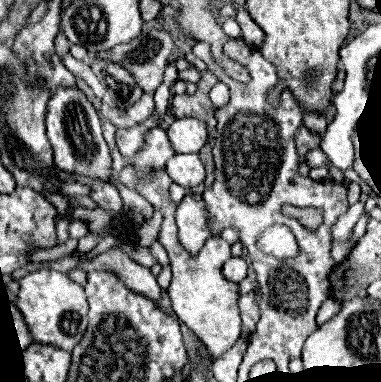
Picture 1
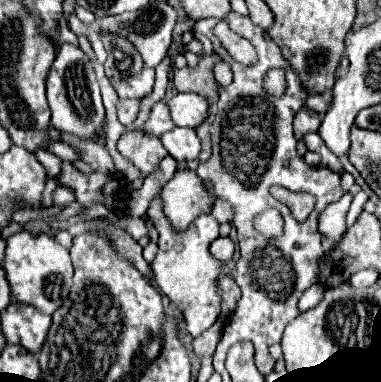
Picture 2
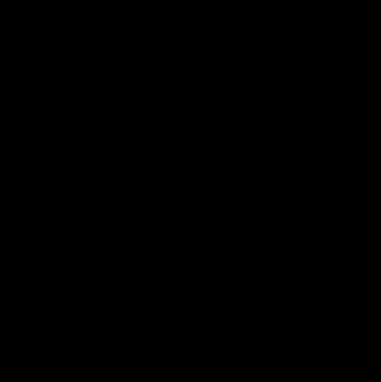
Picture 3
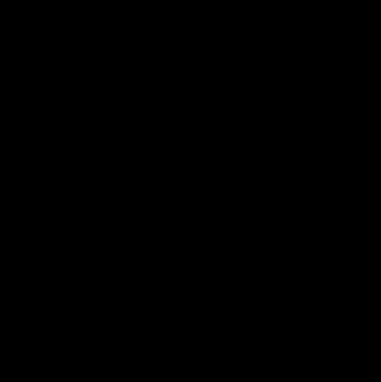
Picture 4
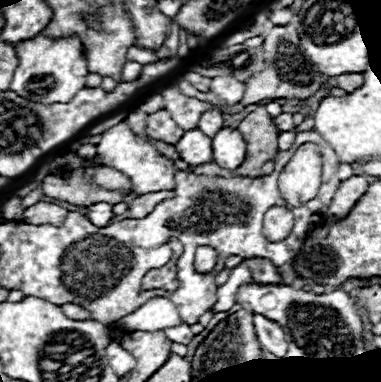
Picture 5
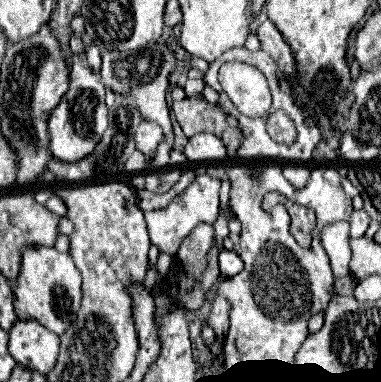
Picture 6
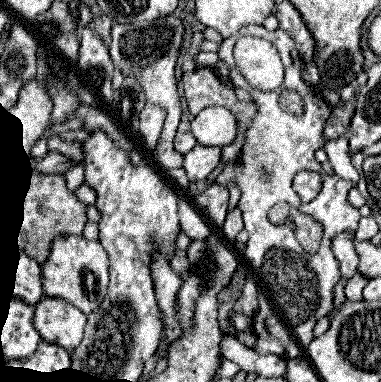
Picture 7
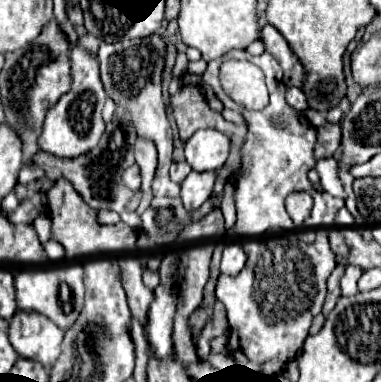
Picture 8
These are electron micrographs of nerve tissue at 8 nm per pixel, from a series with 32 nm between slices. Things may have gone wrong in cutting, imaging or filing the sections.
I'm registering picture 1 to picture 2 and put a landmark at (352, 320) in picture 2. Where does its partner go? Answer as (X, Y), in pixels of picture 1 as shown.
(371, 329)

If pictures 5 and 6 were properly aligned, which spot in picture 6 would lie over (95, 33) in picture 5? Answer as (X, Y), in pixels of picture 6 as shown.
(18, 227)

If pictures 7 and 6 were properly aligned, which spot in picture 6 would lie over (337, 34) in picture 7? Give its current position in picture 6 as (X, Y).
(322, 48)

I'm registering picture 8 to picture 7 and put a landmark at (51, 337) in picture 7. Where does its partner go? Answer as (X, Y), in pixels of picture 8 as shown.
(27, 351)

